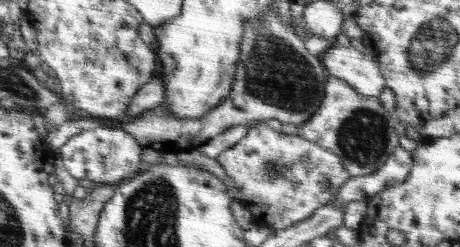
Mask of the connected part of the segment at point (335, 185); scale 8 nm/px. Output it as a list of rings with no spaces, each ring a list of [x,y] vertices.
[[[266,122],[249,126],[247,134],[232,147],[222,151],[216,160],[238,187],[238,193],[229,191],[253,215],[254,223],[283,230],[299,221],[305,221],[319,207],[332,201],[339,188],[351,177],[339,157],[328,149],[315,145],[299,135],[288,135],[272,129]]]

